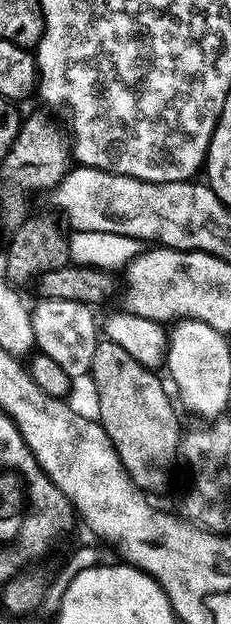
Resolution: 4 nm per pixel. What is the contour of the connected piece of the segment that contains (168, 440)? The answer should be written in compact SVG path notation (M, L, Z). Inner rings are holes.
M107 340L99 341L88 375L98 393L96 420L104 432L108 432L108 440L112 440L128 476L147 492L162 490L169 484L184 437L175 399L171 391L170 394L166 391L167 383L162 383L156 375L153 369L134 360L120 345Z

